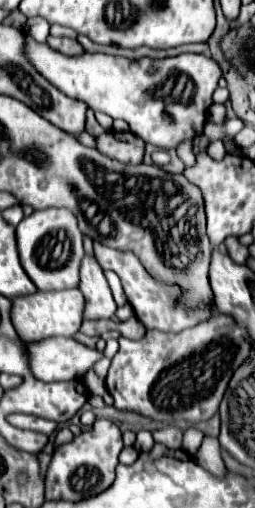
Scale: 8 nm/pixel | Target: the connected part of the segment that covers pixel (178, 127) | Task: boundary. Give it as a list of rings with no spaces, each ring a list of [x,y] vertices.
[[[26,35],[28,45],[28,59],[34,63],[34,67],[50,79],[58,89],[64,91],[64,95],[84,101],[92,111],[102,111],[110,115],[112,119],[124,119],[130,125],[130,131],[144,139],[146,143],[160,147],[160,149],[176,149],[182,141],[192,141],[196,135],[204,133],[208,109],[214,103],[212,95],[218,89],[218,79],[222,77],[220,67],[206,55],[178,55],[178,57],[166,57],[166,59],[150,59],[142,57],[136,61],[130,61],[126,57],[114,57],[104,53],[84,53],[80,57],[66,57],[48,45],[40,45],[32,41]]]

